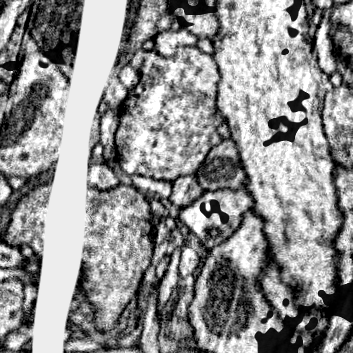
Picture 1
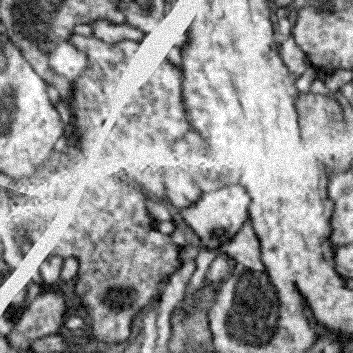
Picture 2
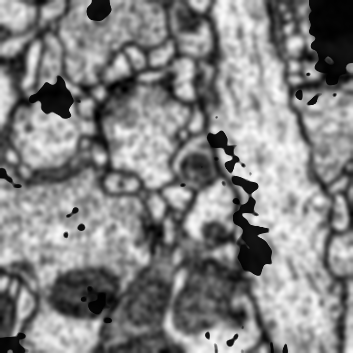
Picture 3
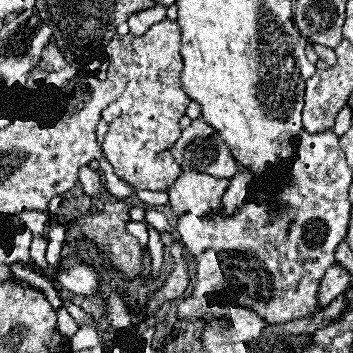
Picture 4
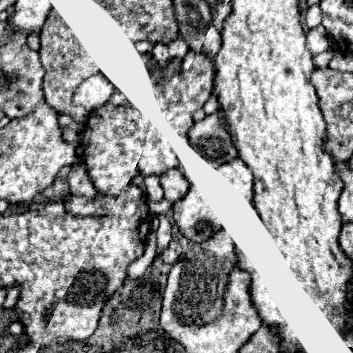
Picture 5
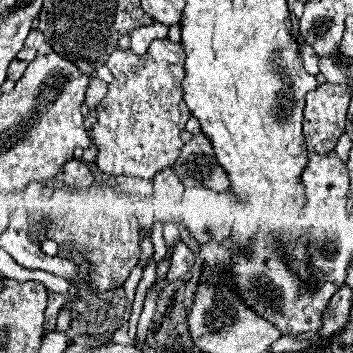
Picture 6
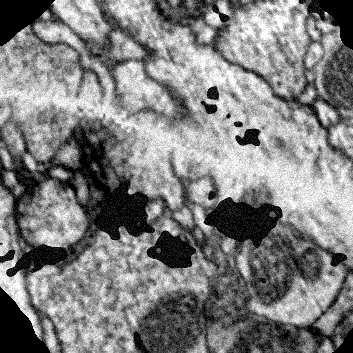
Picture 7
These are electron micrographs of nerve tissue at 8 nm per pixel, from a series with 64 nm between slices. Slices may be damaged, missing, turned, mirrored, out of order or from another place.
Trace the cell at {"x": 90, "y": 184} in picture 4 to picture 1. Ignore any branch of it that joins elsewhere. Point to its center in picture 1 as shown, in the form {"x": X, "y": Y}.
{"x": 102, "y": 177}

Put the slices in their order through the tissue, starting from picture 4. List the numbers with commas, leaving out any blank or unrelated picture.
4, 6, 1, 2, 5, 3, 7

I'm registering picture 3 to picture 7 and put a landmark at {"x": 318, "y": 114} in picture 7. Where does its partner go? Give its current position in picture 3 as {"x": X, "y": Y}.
{"x": 333, "y": 210}

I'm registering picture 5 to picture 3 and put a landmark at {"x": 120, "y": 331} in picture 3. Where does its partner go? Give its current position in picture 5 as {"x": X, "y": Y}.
{"x": 117, "y": 323}

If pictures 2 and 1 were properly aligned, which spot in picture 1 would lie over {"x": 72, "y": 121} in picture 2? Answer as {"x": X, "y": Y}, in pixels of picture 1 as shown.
{"x": 111, "y": 125}

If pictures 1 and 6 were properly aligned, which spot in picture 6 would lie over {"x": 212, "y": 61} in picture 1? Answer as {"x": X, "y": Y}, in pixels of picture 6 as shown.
{"x": 182, "y": 57}

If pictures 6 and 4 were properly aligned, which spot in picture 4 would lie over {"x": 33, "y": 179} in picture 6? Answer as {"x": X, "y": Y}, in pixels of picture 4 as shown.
{"x": 49, "y": 192}

